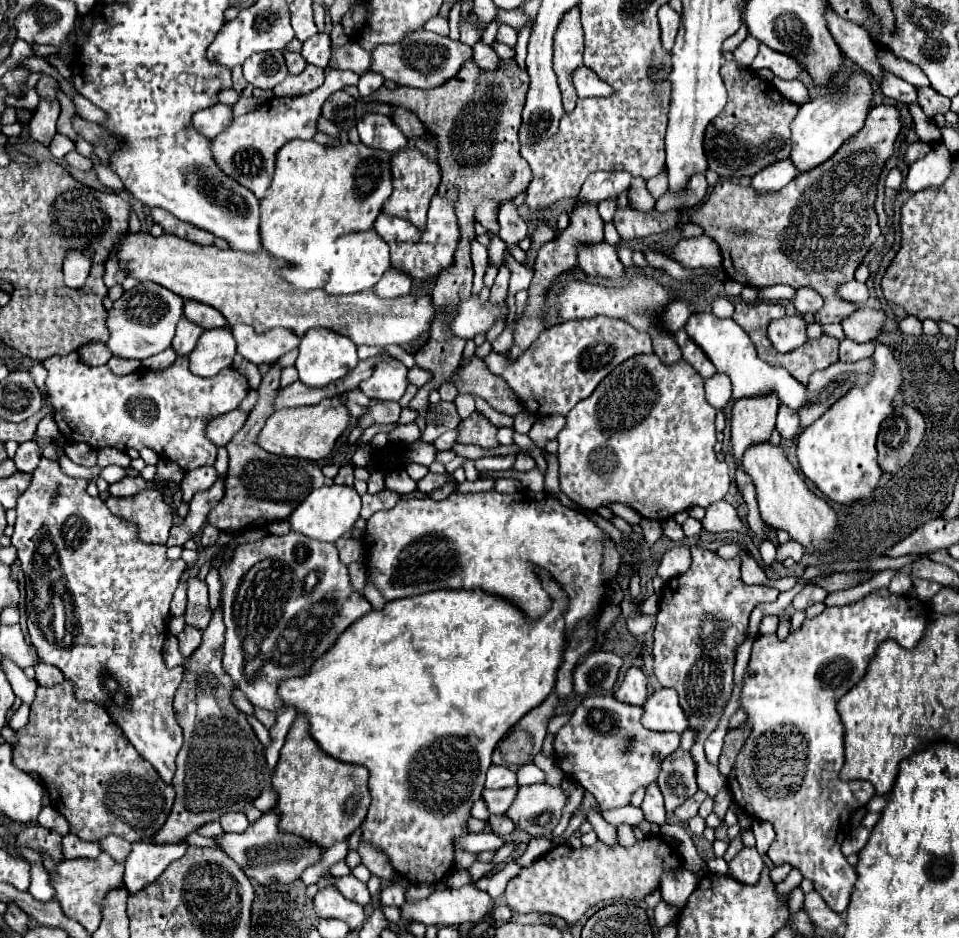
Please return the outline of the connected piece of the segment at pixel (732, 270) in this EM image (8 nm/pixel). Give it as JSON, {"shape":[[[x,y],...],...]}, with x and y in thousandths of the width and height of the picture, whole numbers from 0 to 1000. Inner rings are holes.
{"shape":[[[913,112],[905,118],[903,131],[899,140],[895,140],[891,146],[886,146],[865,172],[859,172],[853,176],[853,180],[847,180],[845,184],[834,184],[828,193],[824,193],[815,204],[805,206],[803,210],[788,208],[782,199],[772,199],[770,195],[749,195],[740,212],[728,221],[719,233],[722,238],[730,240],[734,248],[745,255],[751,261],[757,293],[774,304],[780,306],[805,306],[805,304],[824,304],[824,306],[845,306],[851,312],[859,317],[859,327],[851,336],[855,346],[861,344],[878,344],[886,334],[895,329],[893,323],[880,321],[874,317],[874,304],[888,300],[891,289],[899,280],[901,272],[909,265],[911,257],[918,253],[918,240],[916,229],[911,223],[913,206],[916,206],[916,189],[926,172],[926,167],[932,163],[932,150],[938,144],[941,129],[938,120],[932,112]]]}

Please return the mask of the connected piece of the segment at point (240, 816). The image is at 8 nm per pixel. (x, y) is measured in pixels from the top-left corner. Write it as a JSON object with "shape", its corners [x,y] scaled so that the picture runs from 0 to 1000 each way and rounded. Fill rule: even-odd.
{"shape":[[[238,867],[236,871],[229,873],[229,880],[236,888],[252,888],[261,877],[254,867]]]}

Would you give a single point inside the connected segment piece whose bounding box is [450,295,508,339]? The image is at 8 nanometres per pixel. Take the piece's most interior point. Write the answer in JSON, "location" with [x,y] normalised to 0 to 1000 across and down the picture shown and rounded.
{"location":[492,339]}

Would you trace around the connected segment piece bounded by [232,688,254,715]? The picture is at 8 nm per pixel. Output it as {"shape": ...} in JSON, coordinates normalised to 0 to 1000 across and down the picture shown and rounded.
{"shape":[[[245,733],[245,736],[243,737],[242,746],[243,746],[244,752],[251,759],[255,760],[257,762],[264,762],[265,754],[259,747],[254,739],[248,733]]]}

